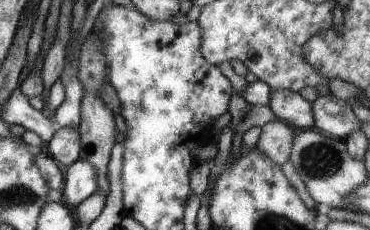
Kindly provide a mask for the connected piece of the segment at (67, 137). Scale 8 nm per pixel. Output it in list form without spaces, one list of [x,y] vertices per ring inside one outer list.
[[[79,125],[76,128],[58,128],[44,145],[46,153],[63,169],[79,158],[80,148]]]

